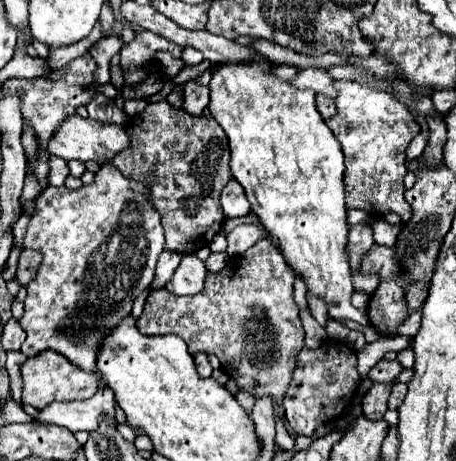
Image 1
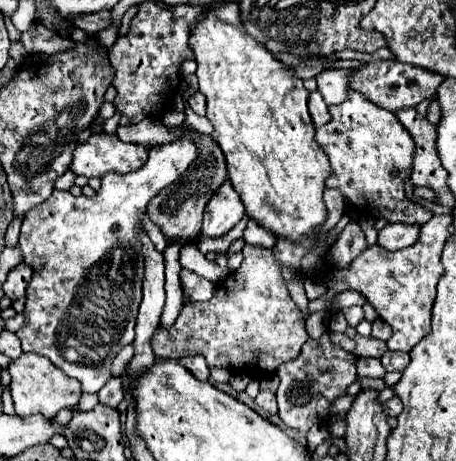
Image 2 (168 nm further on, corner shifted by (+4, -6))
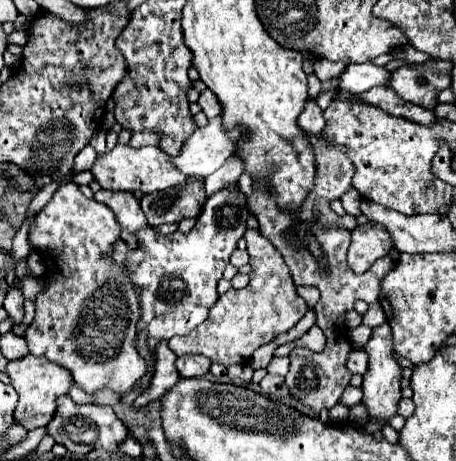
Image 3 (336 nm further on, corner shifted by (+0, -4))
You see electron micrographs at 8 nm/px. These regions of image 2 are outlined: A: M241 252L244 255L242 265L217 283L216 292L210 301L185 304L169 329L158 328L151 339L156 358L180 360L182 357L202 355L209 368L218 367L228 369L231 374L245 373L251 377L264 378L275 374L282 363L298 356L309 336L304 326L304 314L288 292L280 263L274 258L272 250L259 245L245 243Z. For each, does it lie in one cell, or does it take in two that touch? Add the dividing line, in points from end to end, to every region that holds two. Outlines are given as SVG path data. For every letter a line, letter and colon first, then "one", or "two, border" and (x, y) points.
A: one

